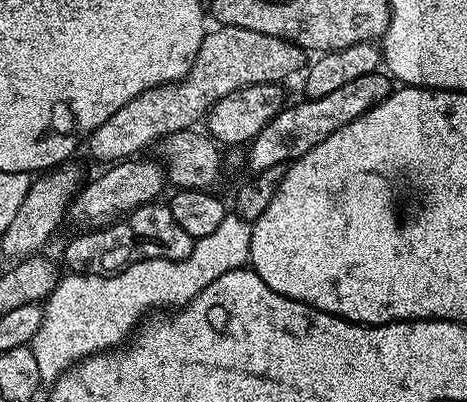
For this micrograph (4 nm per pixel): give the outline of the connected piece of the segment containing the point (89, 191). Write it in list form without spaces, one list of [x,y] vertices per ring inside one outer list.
[[[130,158],[110,163],[106,167],[109,169],[102,176],[95,177],[90,184],[88,181],[73,197],[73,203],[67,209],[68,219],[112,222],[122,214],[132,212],[134,208],[154,203],[160,197],[157,195],[160,194],[161,187],[166,187],[167,173],[156,159],[155,161],[141,159],[145,158]]]

